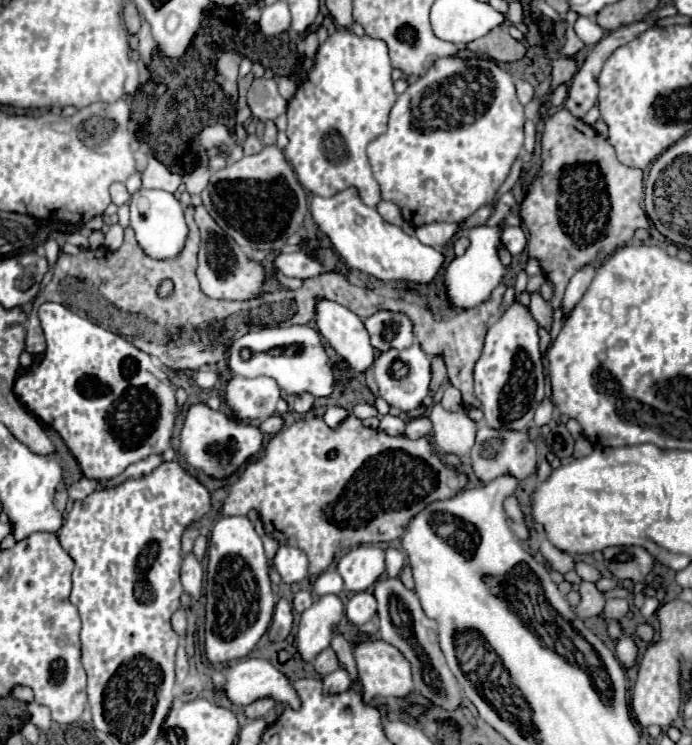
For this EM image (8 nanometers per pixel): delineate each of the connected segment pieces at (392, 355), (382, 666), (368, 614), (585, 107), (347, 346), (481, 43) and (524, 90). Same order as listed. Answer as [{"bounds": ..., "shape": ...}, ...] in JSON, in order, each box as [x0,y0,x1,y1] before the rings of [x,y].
[{"bounds":[373,341,431,413],"shape":[[[415,341],[409,349],[389,349],[381,353],[373,363],[373,377],[379,387],[379,395],[391,405],[401,409],[403,413],[413,411],[421,405],[421,401],[429,395],[429,383],[431,383],[431,359],[421,349],[421,345]]]},{"bounds":[355,637,413,704],"shape":[[[361,637],[355,647],[355,661],[357,661],[357,669],[359,669],[359,679],[363,687],[363,701],[369,704],[375,697],[407,697],[413,691],[413,679],[411,679],[411,667],[409,661],[405,661],[405,657],[401,657],[401,653],[381,641],[381,639],[369,639],[369,637]]]},{"bounds":[345,591,377,625],"shape":[[[361,591],[361,593],[355,593],[349,603],[345,605],[345,613],[349,617],[349,621],[353,625],[363,625],[365,621],[369,621],[377,611],[377,601],[373,597],[371,591]]]},{"bounds":[565,21,649,119],"shape":[[[645,21],[641,23],[633,23],[627,27],[621,27],[613,33],[609,33],[607,37],[603,37],[595,49],[589,53],[589,57],[585,59],[585,63],[581,65],[581,69],[575,73],[575,77],[569,83],[569,95],[565,99],[565,109],[575,115],[577,119],[583,119],[585,113],[597,103],[597,95],[599,95],[599,85],[597,85],[597,77],[607,61],[607,57],[621,45],[629,43],[633,37],[637,37],[639,33],[647,31],[649,25]]]},{"bounds":[313,299,375,371],"shape":[[[317,299],[315,303],[315,317],[313,317],[313,327],[317,329],[317,333],[351,365],[351,369],[355,371],[365,371],[373,359],[375,359],[375,349],[369,343],[369,333],[363,325],[363,319],[359,315],[355,315],[353,311],[349,311],[347,307],[339,305],[337,301],[331,299]]]},{"bounds":[467,29,525,63],"shape":[[[493,29],[485,37],[471,41],[467,45],[467,51],[485,55],[493,61],[503,61],[503,63],[513,63],[525,57],[525,45],[517,39],[505,39],[503,29]]]},{"bounds":[515,79,535,105],"shape":[[[521,79],[515,81],[515,85],[517,85],[517,97],[519,97],[521,105],[527,105],[535,97],[535,87],[527,81],[521,81]]]}]

